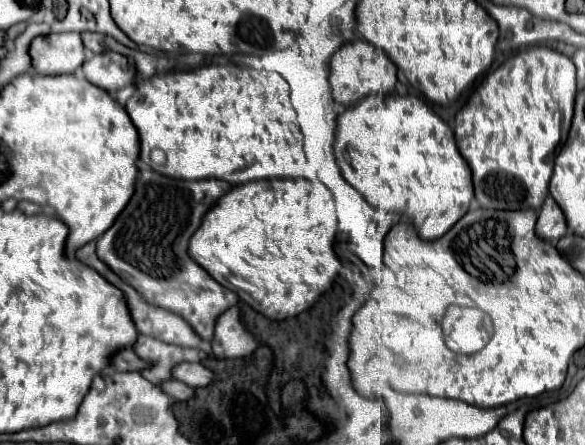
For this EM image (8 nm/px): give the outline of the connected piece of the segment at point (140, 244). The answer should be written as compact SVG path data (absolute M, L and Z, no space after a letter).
M140 171L136 193L114 225L96 243L98 257L114 273L120 273L148 303L180 315L204 341L212 341L214 337L214 319L240 299L190 257L188 243L200 227L204 213L216 205L220 195L228 189L230 183L220 179L184 181L164 177L156 171Z

